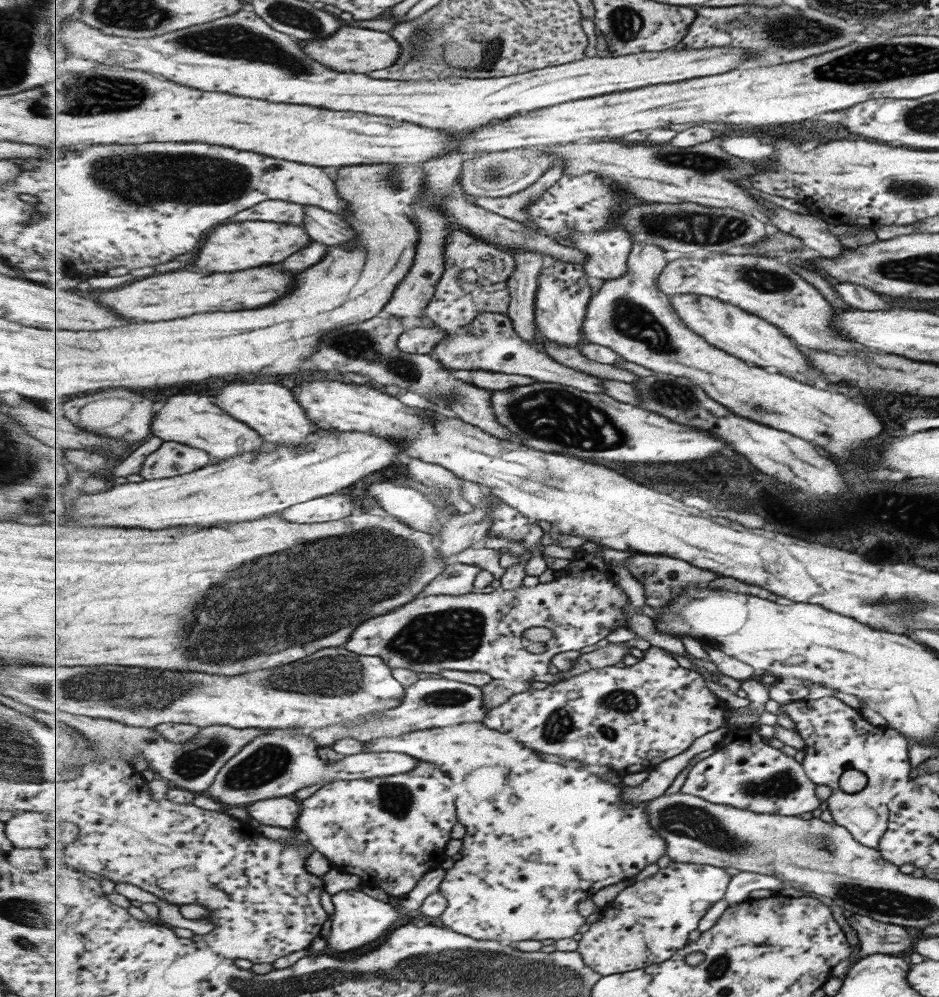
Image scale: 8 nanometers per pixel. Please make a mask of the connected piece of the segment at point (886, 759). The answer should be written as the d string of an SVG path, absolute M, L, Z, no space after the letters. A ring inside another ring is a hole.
M834 697L797 700L789 705L781 705L780 711L781 714L785 712L795 719L796 732L806 742L806 754L802 760L805 772L813 779L813 783L823 784L831 790L825 804L833 818L833 823L847 829L861 844L867 845L869 848L877 848L879 839L888 825L888 803L909 780L909 772L911 772L909 757L907 757L909 742L897 735L892 728L873 724L873 720L869 720L869 716L865 716L865 712L861 712L861 708L853 708L853 704L845 704L845 700L837 700ZM845 770L857 770L866 776L866 785L863 790L845 794L843 790L837 788L837 778Z

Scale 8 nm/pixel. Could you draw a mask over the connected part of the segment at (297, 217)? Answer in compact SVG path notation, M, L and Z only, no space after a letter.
M267 200L243 210L231 218L229 222L245 222L245 220L265 220L265 222L287 222L287 224L297 224L303 226L306 218L306 206L295 202L285 202L285 200Z

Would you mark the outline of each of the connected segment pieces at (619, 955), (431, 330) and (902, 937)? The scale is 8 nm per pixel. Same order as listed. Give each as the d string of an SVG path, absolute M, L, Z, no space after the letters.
M671 860L651 877L625 888L602 908L602 917L584 932L577 951L602 976L639 970L672 959L689 943L689 934L699 928L709 908L724 898L731 878L733 875L727 868Z
M433 325L421 326L420 328L413 328L407 330L400 336L399 347L401 351L409 352L411 354L433 354L433 348L437 344L441 344L447 338L445 330L439 330Z
M854 913L846 921L858 936L858 946L849 960L849 968L864 956L875 953L896 955L913 946L911 936L902 926L882 923Z

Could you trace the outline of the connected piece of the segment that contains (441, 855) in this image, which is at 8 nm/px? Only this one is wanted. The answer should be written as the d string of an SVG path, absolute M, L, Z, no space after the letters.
M419 760L419 766L407 774L375 779L347 778L323 785L301 801L303 811L297 828L308 836L315 850L323 854L333 867L361 878L362 886L382 888L393 898L405 898L427 872L445 862L451 832L459 821L457 795L459 792L448 773L433 762Z

